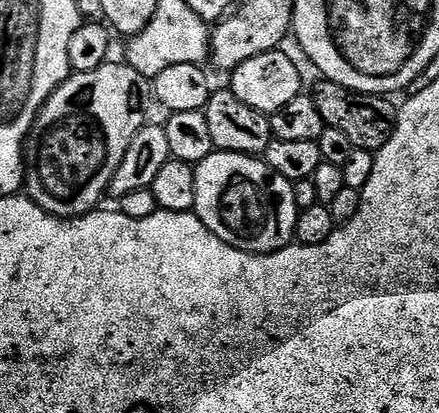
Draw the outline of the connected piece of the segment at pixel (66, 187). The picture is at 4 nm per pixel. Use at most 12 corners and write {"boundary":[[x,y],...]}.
{"boundary":[[127,62],[69,74],[24,144],[27,198],[97,210],[145,127]]}

